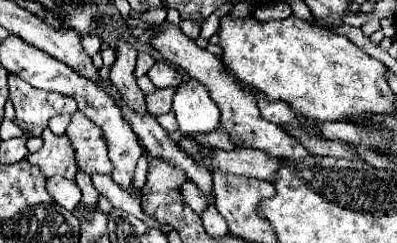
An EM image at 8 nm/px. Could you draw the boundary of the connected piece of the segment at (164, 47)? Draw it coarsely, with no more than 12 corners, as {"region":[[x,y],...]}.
{"region":[[161,25],[151,45],[203,81],[221,125],[239,145],[289,161],[313,153],[259,115],[255,97],[219,57],[179,27]]}

